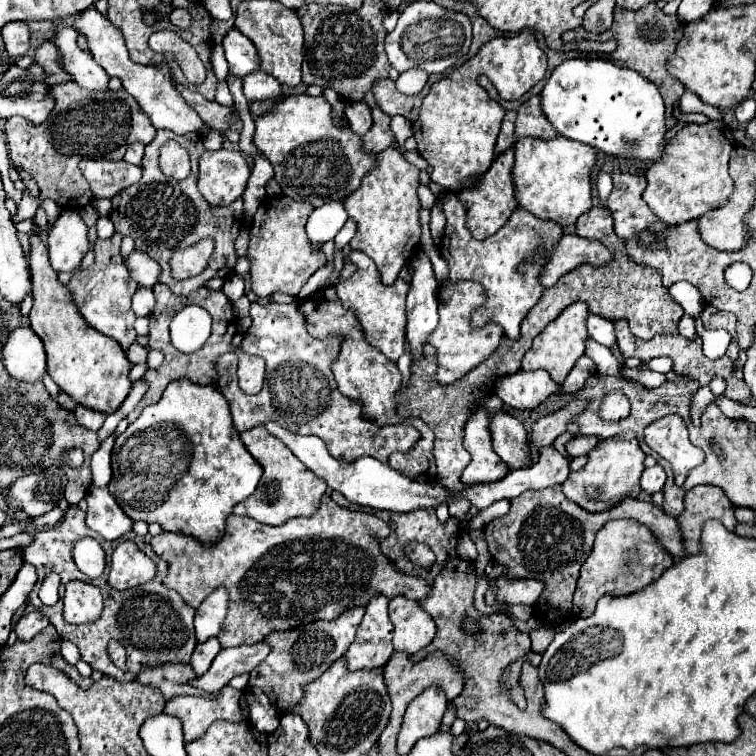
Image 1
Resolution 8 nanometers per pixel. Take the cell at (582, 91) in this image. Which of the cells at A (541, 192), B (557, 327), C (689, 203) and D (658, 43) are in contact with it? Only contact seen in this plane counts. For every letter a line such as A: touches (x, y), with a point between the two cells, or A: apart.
A: touches (579, 142)
B: apart
C: touches (663, 156)
D: touches (650, 80)

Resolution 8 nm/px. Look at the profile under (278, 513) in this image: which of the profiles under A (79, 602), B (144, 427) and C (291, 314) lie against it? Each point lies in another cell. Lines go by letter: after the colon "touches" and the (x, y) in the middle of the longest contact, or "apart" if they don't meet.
A: apart
B: touches (260, 475)
C: touches (251, 428)

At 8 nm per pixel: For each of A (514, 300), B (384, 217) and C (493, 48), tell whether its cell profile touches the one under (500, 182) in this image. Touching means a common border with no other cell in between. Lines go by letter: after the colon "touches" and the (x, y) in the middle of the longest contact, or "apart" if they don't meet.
A: touches (468, 227)
B: apart
C: touches (488, 167)

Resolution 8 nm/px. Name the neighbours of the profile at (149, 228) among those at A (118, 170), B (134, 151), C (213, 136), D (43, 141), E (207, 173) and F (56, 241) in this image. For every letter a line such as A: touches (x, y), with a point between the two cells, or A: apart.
A: touches (131, 184)
B: touches (143, 155)
C: touches (202, 141)
D: touches (153, 138)
E: touches (200, 191)
F: apart

